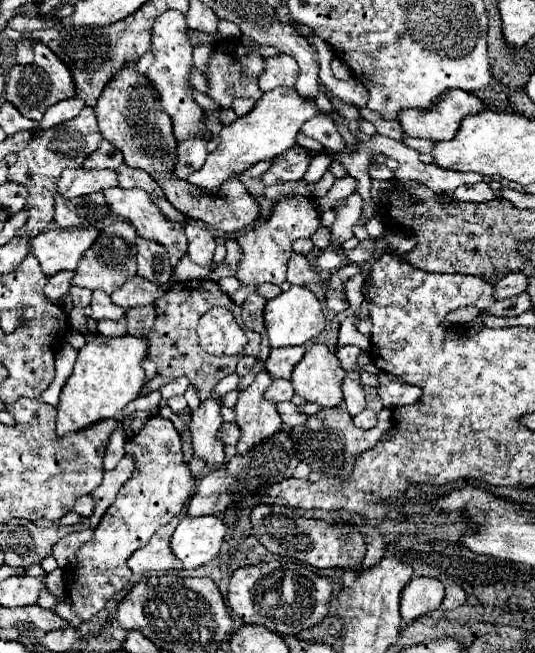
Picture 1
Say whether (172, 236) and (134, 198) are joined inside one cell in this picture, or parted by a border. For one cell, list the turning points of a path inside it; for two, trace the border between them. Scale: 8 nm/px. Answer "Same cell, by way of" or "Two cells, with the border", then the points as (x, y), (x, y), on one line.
Same cell, by way of (143, 220)

